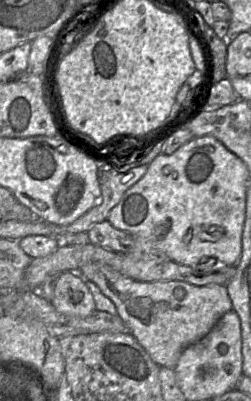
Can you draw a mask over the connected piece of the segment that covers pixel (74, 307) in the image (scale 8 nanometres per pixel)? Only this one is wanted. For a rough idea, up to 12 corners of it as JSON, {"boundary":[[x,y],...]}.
{"boundary":[[72,272],[59,275],[50,303],[81,318],[96,310],[89,289]]}

